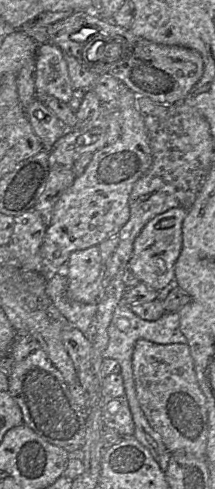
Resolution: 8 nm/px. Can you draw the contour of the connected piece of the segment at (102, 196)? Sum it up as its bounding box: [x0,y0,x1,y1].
[39,86,152,272]

